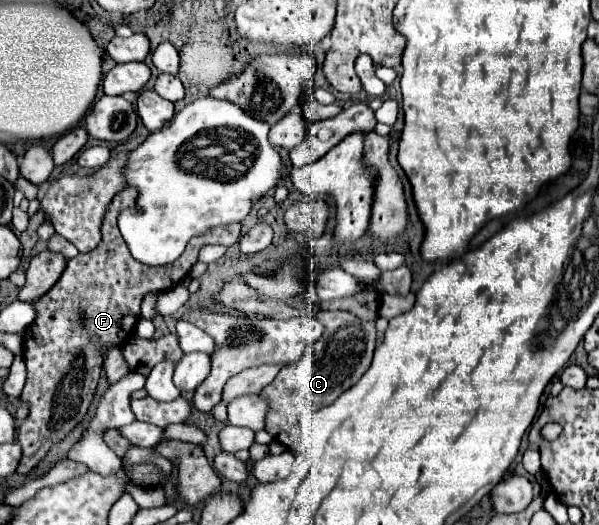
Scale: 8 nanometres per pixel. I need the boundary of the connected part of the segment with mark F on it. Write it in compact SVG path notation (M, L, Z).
M135 188L121 190L107 206L101 242L95 250L87 254L77 254L67 260L67 268L57 280L57 284L35 302L37 318L27 328L25 336L25 364L27 364L27 382L21 392L21 400L29 404L29 416L19 424L17 440L23 448L23 462L17 472L25 474L47 454L51 448L49 432L61 430L61 438L73 430L93 400L103 358L99 350L107 344L121 346L127 338L133 336L133 328L139 320L139 306L147 292L163 292L177 286L197 262L197 254L205 244L223 244L233 246L239 240L241 226L229 224L209 230L203 236L191 238L185 252L179 260L167 266L147 266L131 258L127 244L123 242L117 216L123 208L135 204Z

